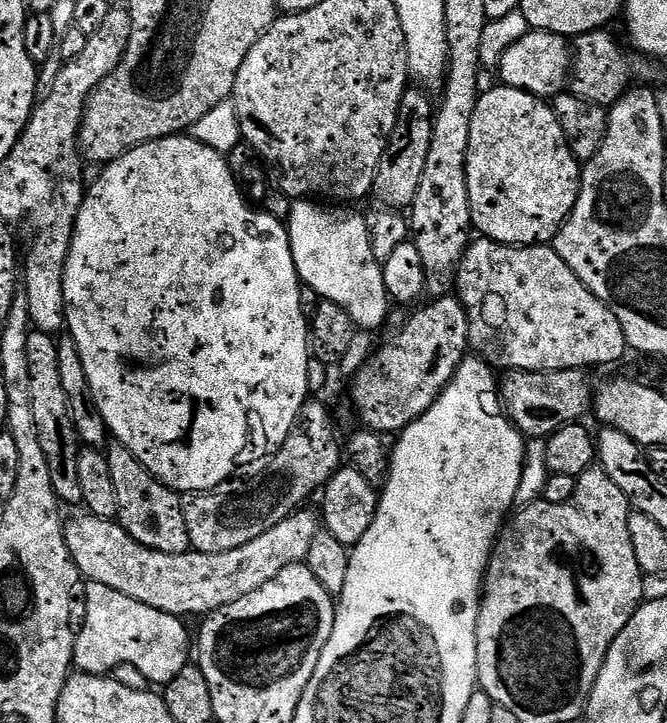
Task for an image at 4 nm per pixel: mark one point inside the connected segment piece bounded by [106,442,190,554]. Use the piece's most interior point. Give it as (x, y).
(150, 511)

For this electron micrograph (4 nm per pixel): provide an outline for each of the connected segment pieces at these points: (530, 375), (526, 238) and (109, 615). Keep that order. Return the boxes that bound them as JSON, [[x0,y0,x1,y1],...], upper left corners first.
[[507,368,594,438],[468,86,581,246],[74,583,190,686]]

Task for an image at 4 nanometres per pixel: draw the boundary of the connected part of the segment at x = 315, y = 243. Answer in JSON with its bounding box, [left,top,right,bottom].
[286,198,390,330]

